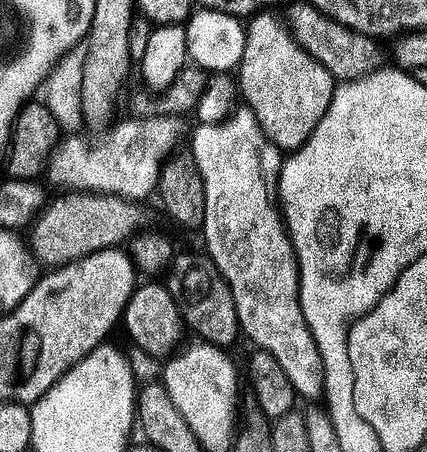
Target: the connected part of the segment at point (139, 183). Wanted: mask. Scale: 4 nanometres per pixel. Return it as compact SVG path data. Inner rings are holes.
M159 113L131 118L120 124L117 122L92 149L85 136L63 138L48 162L47 182L49 180L64 191L111 195L137 203L144 203L150 196L153 198L158 190L162 168L171 153L179 150L178 145L184 135L187 136L186 121L181 116Z

